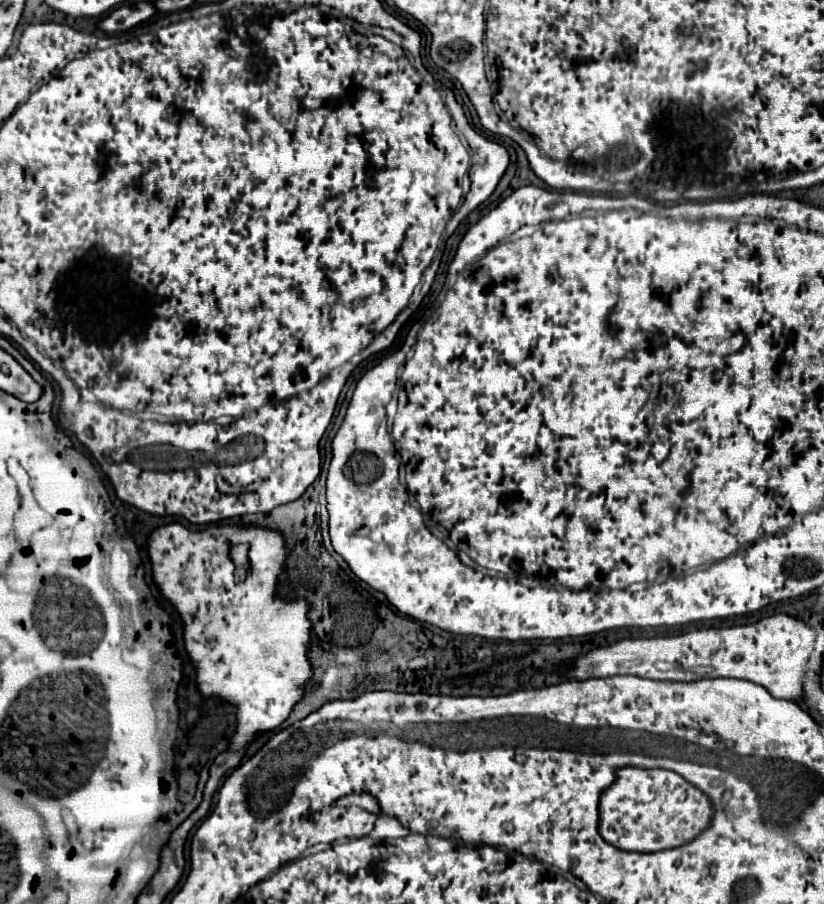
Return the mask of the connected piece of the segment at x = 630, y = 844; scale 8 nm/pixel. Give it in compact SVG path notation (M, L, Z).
M616 769L616 781L600 795L600 825L602 839L622 851L654 853L670 847L680 847L704 831L712 817L712 801L682 775L668 769Z

